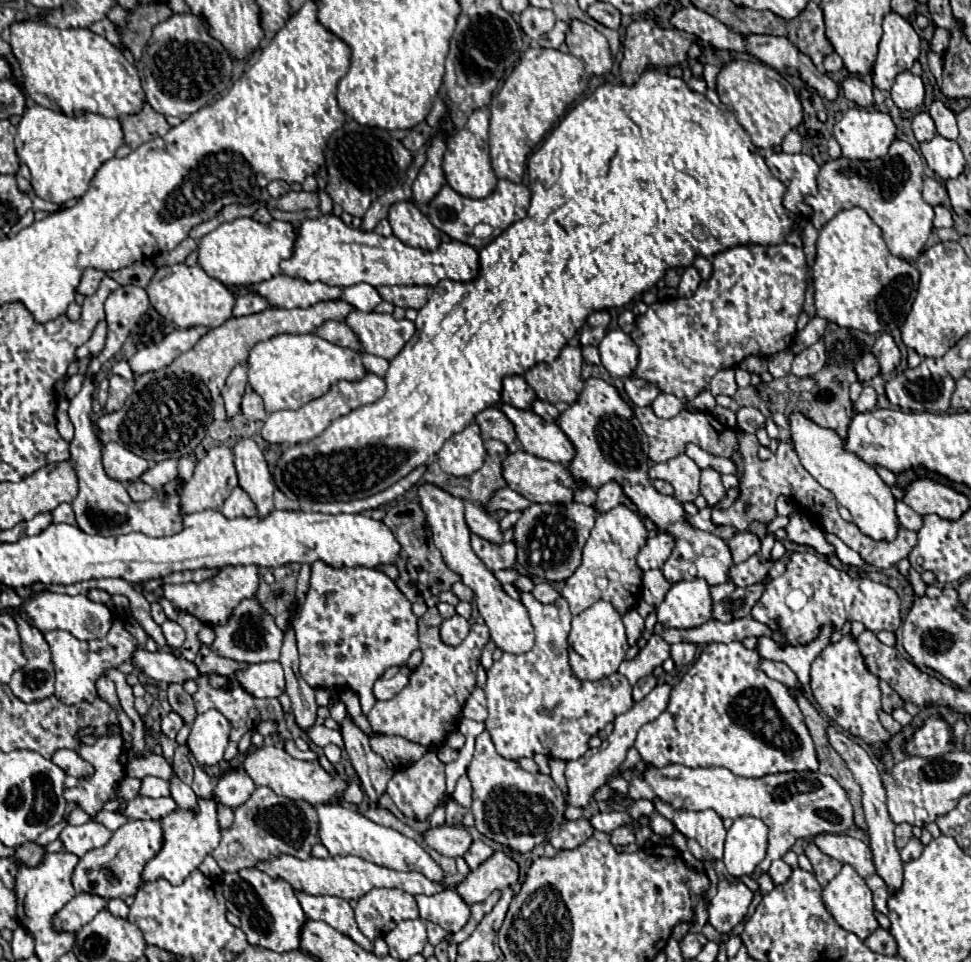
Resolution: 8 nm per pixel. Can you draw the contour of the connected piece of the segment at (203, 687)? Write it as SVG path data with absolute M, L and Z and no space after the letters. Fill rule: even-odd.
M196 678L196 682L198 682L198 692L194 694L196 712L198 712L198 710L216 708L216 710L218 710L220 714L224 714L224 716L230 720L230 724L232 724L232 732L230 732L230 746L228 746L228 748L226 748L226 752L224 752L224 760L226 760L226 762L230 762L230 760L238 754L236 746L238 746L240 738L242 738L248 730L254 730L254 726L258 726L258 724L260 724L260 722L264 722L264 720L280 722L280 720L284 718L282 706L278 704L278 700L276 700L276 698L270 698L270 700L268 700L268 698L252 698L252 696L250 696L250 694L248 694L245 690L216 690L216 688L208 686L206 678ZM260 710L264 710L264 718L262 718Z

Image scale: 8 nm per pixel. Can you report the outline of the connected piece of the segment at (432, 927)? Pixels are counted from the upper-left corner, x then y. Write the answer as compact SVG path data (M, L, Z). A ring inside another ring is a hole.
M426 922L426 930L428 930L428 942L430 944L438 944L442 938L448 938L450 934L446 930L442 930L438 924L432 924L432 922Z

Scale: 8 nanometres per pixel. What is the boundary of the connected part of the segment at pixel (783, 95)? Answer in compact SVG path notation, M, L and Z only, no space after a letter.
M732 60L720 70L716 92L722 104L736 116L742 128L748 132L752 144L760 150L770 150L782 144L784 136L802 122L800 98L774 68L758 62Z

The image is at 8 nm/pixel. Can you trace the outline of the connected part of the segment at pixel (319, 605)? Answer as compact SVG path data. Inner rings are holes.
M324 562L312 564L310 590L304 604L294 618L294 632L300 652L300 676L312 688L340 688L352 690L360 698L362 712L368 714L376 698L372 686L390 666L402 666L408 662L410 654L418 648L418 616L412 612L412 602L404 598L400 588L380 570L332 570Z

